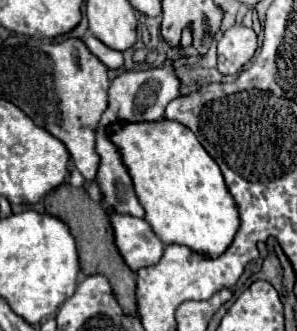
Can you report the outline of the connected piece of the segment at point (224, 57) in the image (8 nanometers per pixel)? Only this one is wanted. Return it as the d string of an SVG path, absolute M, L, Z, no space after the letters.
M232 26L218 42L218 72L236 74L256 52L256 32L248 26Z

